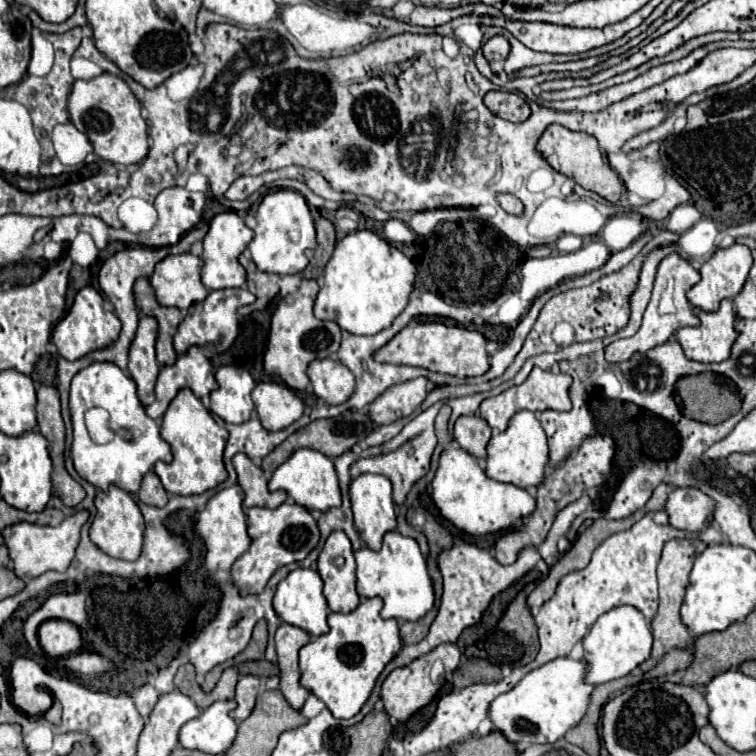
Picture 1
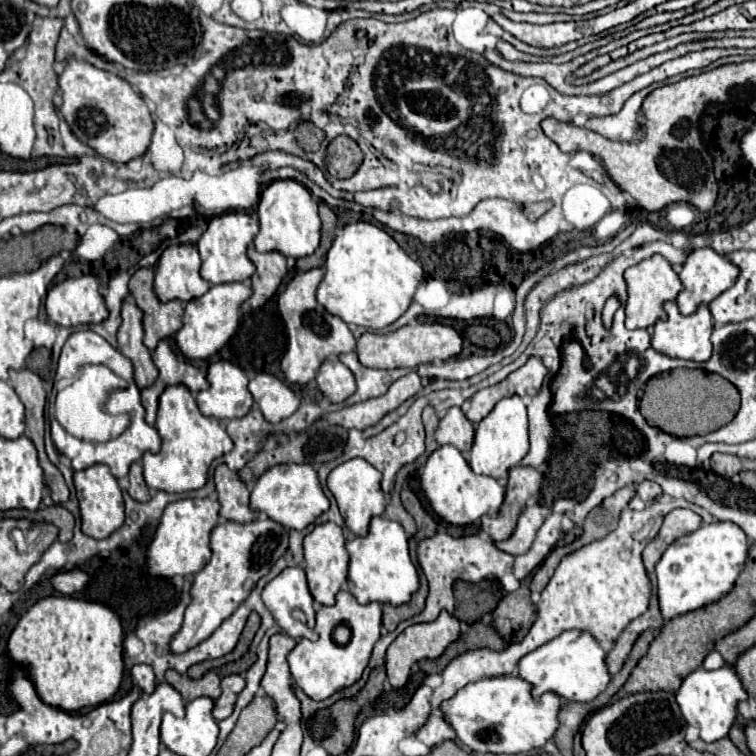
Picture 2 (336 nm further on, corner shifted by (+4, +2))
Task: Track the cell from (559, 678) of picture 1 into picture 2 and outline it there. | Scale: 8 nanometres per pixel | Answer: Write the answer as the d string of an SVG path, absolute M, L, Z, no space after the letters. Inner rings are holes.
M502 675L502 677L490 677L490 679L468 683L452 699L442 703L442 713L452 723L460 743L482 755L484 753L524 753L530 749L544 747L544 743L550 741L558 729L558 711L560 711L560 697L556 693L548 691L534 699L532 685L518 675Z

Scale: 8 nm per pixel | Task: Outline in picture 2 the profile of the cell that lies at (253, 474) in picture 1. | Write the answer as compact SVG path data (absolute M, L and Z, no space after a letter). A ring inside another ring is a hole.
M224 463L214 471L218 501L220 501L220 515L228 521L248 523L258 519L258 511L250 507L250 491L246 483L238 477L236 471L228 469Z

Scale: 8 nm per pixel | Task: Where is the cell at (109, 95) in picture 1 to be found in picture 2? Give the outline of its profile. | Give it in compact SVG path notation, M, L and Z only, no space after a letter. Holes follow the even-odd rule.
M70 59L60 75L60 91L62 103L58 109L80 141L116 163L126 163L146 153L154 121L144 99L132 89L130 83L108 71L96 69L86 61Z

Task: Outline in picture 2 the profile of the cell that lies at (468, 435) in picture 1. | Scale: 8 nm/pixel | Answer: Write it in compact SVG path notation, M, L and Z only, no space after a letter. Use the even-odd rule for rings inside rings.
M450 407L446 417L440 419L436 441L438 445L454 445L464 455L470 453L474 443L474 425L466 419L460 407Z

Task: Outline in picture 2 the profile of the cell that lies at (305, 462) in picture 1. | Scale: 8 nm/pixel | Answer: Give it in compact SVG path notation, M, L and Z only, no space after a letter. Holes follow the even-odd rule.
M288 463L288 465L276 465L268 469L254 485L250 495L252 509L264 511L270 519L276 523L290 527L290 529L304 529L308 527L318 515L328 511L330 501L322 493L320 479L316 469L310 463Z

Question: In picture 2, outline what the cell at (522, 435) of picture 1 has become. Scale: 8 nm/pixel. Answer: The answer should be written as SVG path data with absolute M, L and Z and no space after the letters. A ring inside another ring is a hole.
M506 397L496 403L492 413L484 417L476 429L476 439L470 451L470 467L478 475L488 475L494 479L506 479L510 467L516 467L528 453L528 413L520 397Z

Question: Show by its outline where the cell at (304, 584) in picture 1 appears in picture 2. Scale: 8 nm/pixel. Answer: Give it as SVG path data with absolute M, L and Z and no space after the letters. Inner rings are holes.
M288 567L284 569L278 577L274 577L262 591L262 601L268 607L268 611L272 613L272 617L280 623L282 631L288 633L294 639L316 639L314 633L314 599L308 591L308 583L306 583L306 575L302 567Z

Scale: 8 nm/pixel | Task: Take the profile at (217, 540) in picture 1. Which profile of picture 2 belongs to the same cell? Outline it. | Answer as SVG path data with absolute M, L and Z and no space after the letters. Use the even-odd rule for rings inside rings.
M180 499L170 503L164 509L160 525L154 533L154 539L148 547L146 565L152 575L158 577L174 577L174 575L194 575L212 557L210 549L210 531L216 527L220 519L220 503L218 499Z

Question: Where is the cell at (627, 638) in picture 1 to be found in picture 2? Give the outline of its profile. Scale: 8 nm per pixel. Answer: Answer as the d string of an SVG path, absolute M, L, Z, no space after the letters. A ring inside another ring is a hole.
M564 631L560 637L544 643L528 657L520 659L520 677L532 683L532 693L552 691L568 701L592 701L610 683L610 671L606 665L606 651L588 631Z

